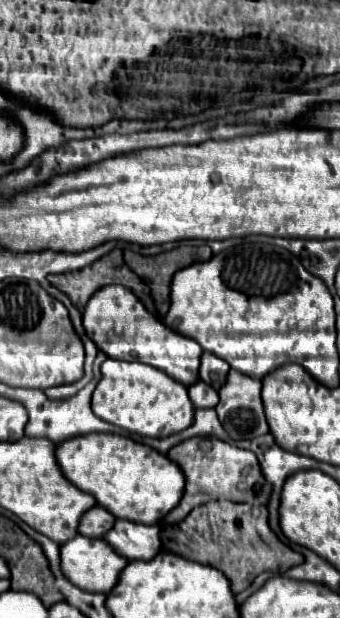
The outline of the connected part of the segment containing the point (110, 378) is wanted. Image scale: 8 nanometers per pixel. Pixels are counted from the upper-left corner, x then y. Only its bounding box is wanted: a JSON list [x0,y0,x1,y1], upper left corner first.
[92,359,194,437]

